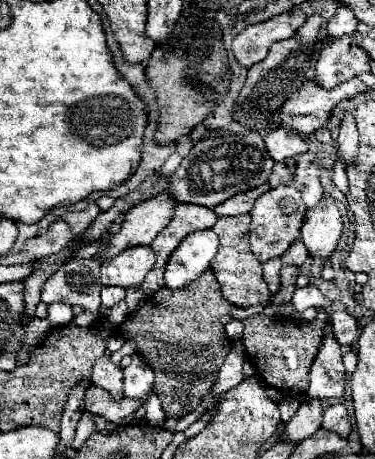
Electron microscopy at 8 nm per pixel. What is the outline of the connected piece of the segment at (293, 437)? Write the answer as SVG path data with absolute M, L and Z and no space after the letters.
M307 400L301 404L297 414L291 418L291 422L285 428L285 440L301 442L309 436L313 436L321 428L323 420L323 406L321 400Z

